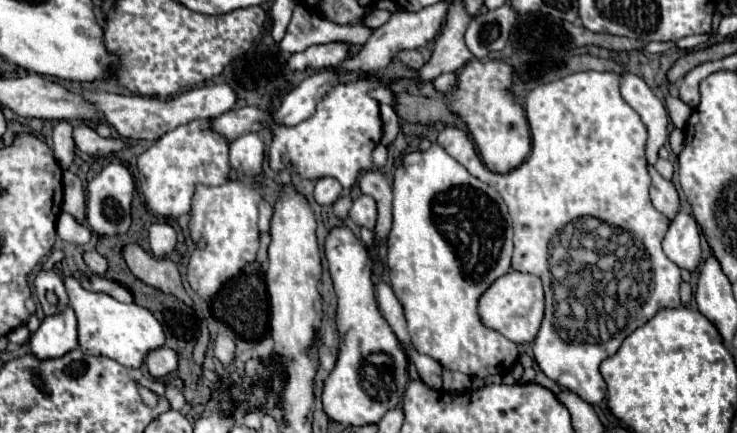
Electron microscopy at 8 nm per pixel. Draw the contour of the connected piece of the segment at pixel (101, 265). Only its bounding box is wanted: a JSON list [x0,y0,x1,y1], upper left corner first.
[82,251,108,275]

